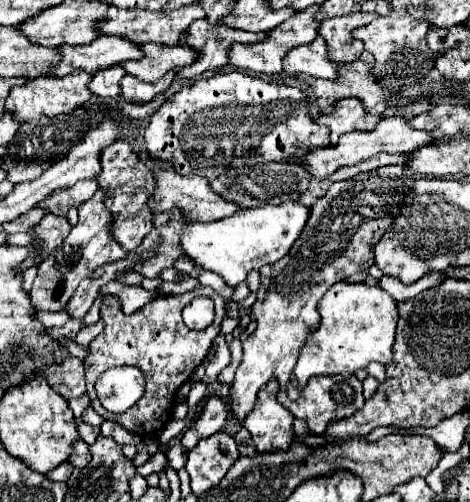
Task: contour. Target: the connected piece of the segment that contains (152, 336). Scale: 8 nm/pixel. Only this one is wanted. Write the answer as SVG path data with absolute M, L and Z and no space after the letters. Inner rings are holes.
M197 287L183 295L155 297L153 301L149 301L147 305L143 305L139 311L135 311L131 315L123 313L119 297L107 295L101 305L101 319L105 323L105 329L91 341L91 345L89 345L91 355L85 361L87 395L91 397L91 407L101 417L115 421L121 427L125 427L137 435L149 435L149 433L161 431L163 425L171 417L171 407L173 407L175 393L177 393L179 385L189 381L189 377L193 375L197 365L201 365L203 359L207 357L209 349L213 347L213 339L219 335L219 325L221 325L223 317L225 317L225 301L211 287ZM201 295L213 295L215 321L205 331L193 331L183 323L181 311L193 297L201 297ZM119 365L137 365L145 375L147 387L145 387L145 395L133 407L129 407L125 413L111 413L99 403L97 393L95 393L95 381L107 369L119 367Z

